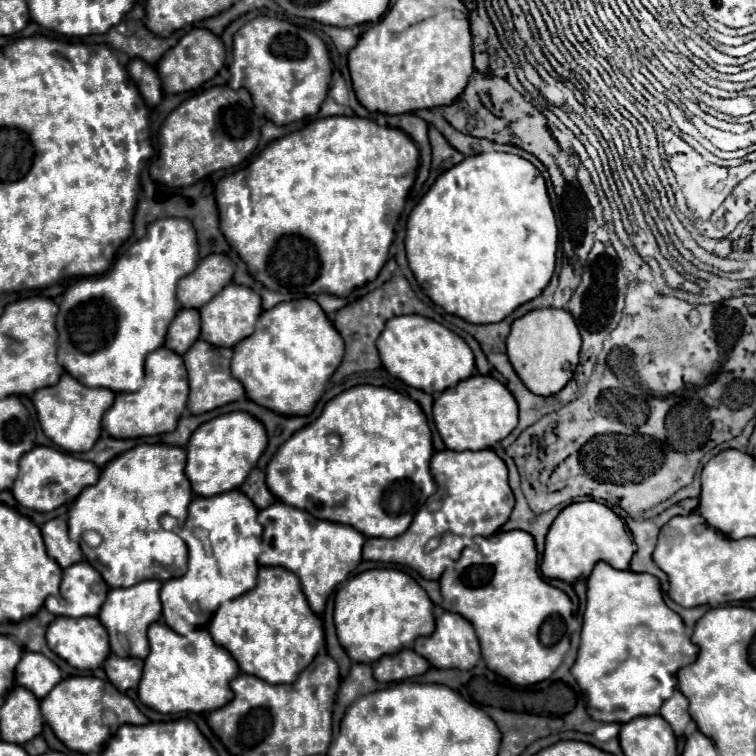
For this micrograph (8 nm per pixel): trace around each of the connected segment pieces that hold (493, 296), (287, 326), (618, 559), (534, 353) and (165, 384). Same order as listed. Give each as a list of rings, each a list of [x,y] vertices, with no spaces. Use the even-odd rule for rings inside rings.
[[[480,153],[444,171],[412,209],[406,225],[406,255],[424,293],[448,313],[470,323],[498,323],[522,303],[538,297],[554,275],[558,227],[544,177],[524,157]]]
[[[294,299],[264,311],[256,331],[234,347],[232,375],[244,383],[246,395],[280,415],[310,415],[326,381],[344,357],[344,339],[314,299]]]
[[[590,499],[590,501],[570,503],[554,519],[546,535],[546,551],[540,571],[544,577],[576,583],[580,577],[586,579],[598,561],[606,561],[614,569],[628,569],[634,553],[636,553],[636,543],[632,539],[626,521],[618,517],[610,507]]]
[[[546,307],[528,311],[526,315],[518,317],[512,323],[506,345],[508,359],[522,383],[536,395],[554,395],[572,379],[582,341],[570,311]]]
[[[160,347],[146,357],[144,385],[134,393],[116,393],[114,405],[104,413],[102,427],[116,439],[136,439],[174,431],[186,409],[188,375],[180,355],[168,347]]]

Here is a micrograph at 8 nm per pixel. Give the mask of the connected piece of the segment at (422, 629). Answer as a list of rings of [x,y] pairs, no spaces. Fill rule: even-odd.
[[[370,569],[348,579],[338,589],[334,625],[340,645],[352,661],[374,663],[384,655],[412,647],[416,637],[434,631],[432,601],[408,573],[400,569]]]

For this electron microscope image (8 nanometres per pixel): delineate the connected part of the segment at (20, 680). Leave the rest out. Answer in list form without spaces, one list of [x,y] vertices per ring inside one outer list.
[[[24,651],[16,667],[16,683],[28,687],[38,699],[48,695],[52,687],[62,679],[62,671],[48,657],[34,651]]]

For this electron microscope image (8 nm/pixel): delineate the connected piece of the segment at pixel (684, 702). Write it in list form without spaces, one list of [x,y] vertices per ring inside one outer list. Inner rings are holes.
[[[674,689],[672,697],[668,701],[664,701],[664,705],[660,707],[660,715],[664,715],[664,719],[668,719],[668,723],[676,735],[682,735],[690,723],[688,699],[678,689]]]

